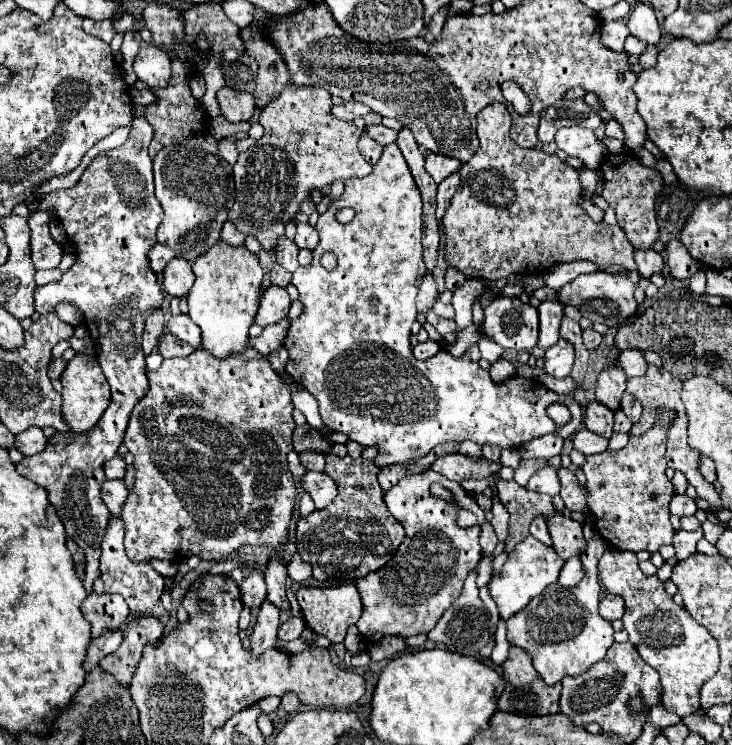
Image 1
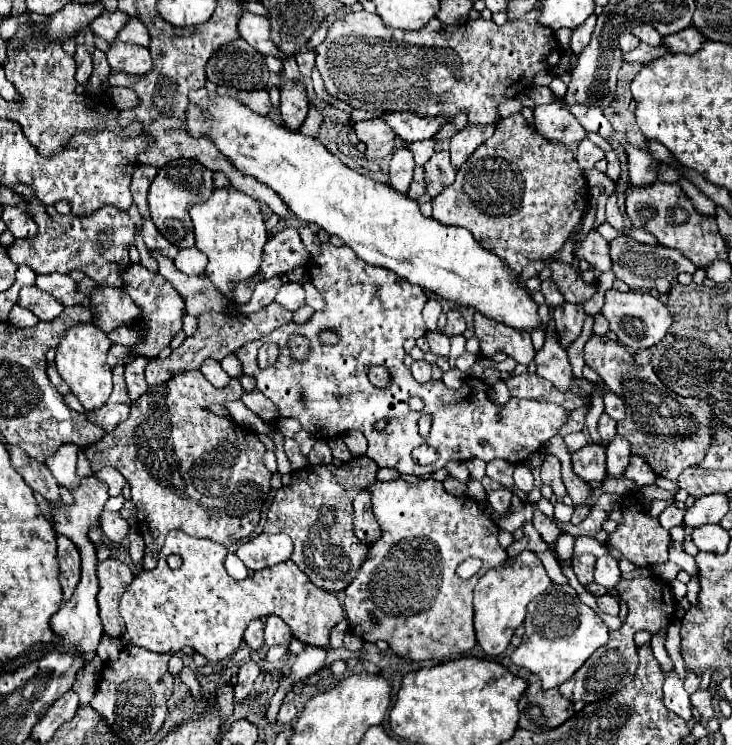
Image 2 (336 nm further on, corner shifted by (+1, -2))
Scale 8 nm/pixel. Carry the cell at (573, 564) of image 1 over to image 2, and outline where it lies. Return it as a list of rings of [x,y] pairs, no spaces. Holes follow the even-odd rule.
[[[600,556],[596,562],[596,572],[594,572],[594,580],[602,586],[606,586],[608,590],[616,588],[620,582],[620,568],[618,562],[612,556]]]

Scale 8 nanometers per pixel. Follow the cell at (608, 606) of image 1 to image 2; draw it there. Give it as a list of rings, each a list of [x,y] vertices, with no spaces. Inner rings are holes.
[[[604,594],[604,596],[596,598],[596,600],[598,600],[598,608],[600,608],[604,614],[618,616],[618,612],[620,612],[620,606],[618,606],[618,600],[616,600],[614,596],[610,596],[610,594]]]

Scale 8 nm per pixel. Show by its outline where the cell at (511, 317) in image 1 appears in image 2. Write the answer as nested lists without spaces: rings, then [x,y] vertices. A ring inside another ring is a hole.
[[[478,312],[474,314],[474,334],[480,340],[482,356],[504,352],[518,364],[530,364],[534,360],[534,346],[530,334],[518,334],[518,330],[510,330],[510,326],[486,320]]]

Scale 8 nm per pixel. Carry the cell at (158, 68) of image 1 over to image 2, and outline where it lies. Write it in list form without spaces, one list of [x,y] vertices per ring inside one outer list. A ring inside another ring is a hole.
[[[114,40],[110,44],[110,48],[106,50],[106,58],[112,70],[126,74],[146,74],[146,70],[150,70],[152,66],[148,48],[120,40]]]

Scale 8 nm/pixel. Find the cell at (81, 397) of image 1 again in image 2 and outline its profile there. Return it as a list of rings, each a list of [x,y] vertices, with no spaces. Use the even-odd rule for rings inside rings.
[[[94,322],[74,324],[64,332],[60,344],[56,346],[56,368],[86,410],[102,408],[112,392],[112,370],[106,366],[106,354],[110,346],[112,342],[108,340],[108,334],[98,330]]]

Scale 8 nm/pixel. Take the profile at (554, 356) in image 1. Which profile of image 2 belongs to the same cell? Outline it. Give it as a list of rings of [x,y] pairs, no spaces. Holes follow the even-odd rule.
[[[564,302],[560,306],[554,308],[554,314],[552,314],[554,322],[556,322],[556,328],[560,330],[560,344],[564,348],[568,348],[582,332],[582,324],[584,324],[584,308],[582,304],[570,304],[570,302]]]

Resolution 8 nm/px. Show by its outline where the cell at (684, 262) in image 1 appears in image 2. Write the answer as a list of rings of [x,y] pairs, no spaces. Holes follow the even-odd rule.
[[[618,236],[610,242],[610,258],[612,258],[612,272],[618,280],[626,282],[630,286],[630,290],[652,290],[656,288],[660,294],[666,294],[670,290],[672,280],[680,274],[680,272],[688,272],[694,274],[696,266],[678,250],[672,248],[664,248],[664,246],[648,246],[648,244],[640,244],[628,236]]]

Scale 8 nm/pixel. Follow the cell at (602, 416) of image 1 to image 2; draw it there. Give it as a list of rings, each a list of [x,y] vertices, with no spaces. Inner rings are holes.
[[[588,444],[582,450],[572,454],[572,464],[574,464],[574,472],[592,482],[598,480],[602,482],[606,478],[606,450],[604,446],[596,446],[596,444]]]

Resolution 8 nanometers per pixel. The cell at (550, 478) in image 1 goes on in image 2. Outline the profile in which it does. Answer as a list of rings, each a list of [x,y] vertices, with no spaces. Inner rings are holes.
[[[518,464],[516,470],[514,470],[514,486],[522,492],[530,492],[534,488],[534,478],[532,478],[532,472],[528,466],[524,464]]]

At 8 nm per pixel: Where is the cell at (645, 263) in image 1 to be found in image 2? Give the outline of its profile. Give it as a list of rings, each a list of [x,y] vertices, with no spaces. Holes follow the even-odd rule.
[[[590,230],[584,240],[576,246],[574,256],[578,260],[586,260],[590,266],[594,266],[596,270],[604,272],[610,270],[610,254],[608,254],[608,242],[596,232]]]

